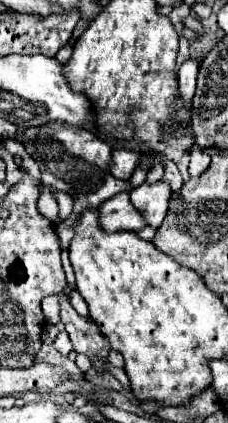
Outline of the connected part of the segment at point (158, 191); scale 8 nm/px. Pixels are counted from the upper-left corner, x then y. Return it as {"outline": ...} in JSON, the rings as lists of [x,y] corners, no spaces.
{"outline":[[[163,181],[149,185],[143,183],[137,189],[131,191],[131,203],[133,207],[143,213],[143,219],[151,227],[159,227],[167,215],[167,205],[171,197],[171,187]]]}

